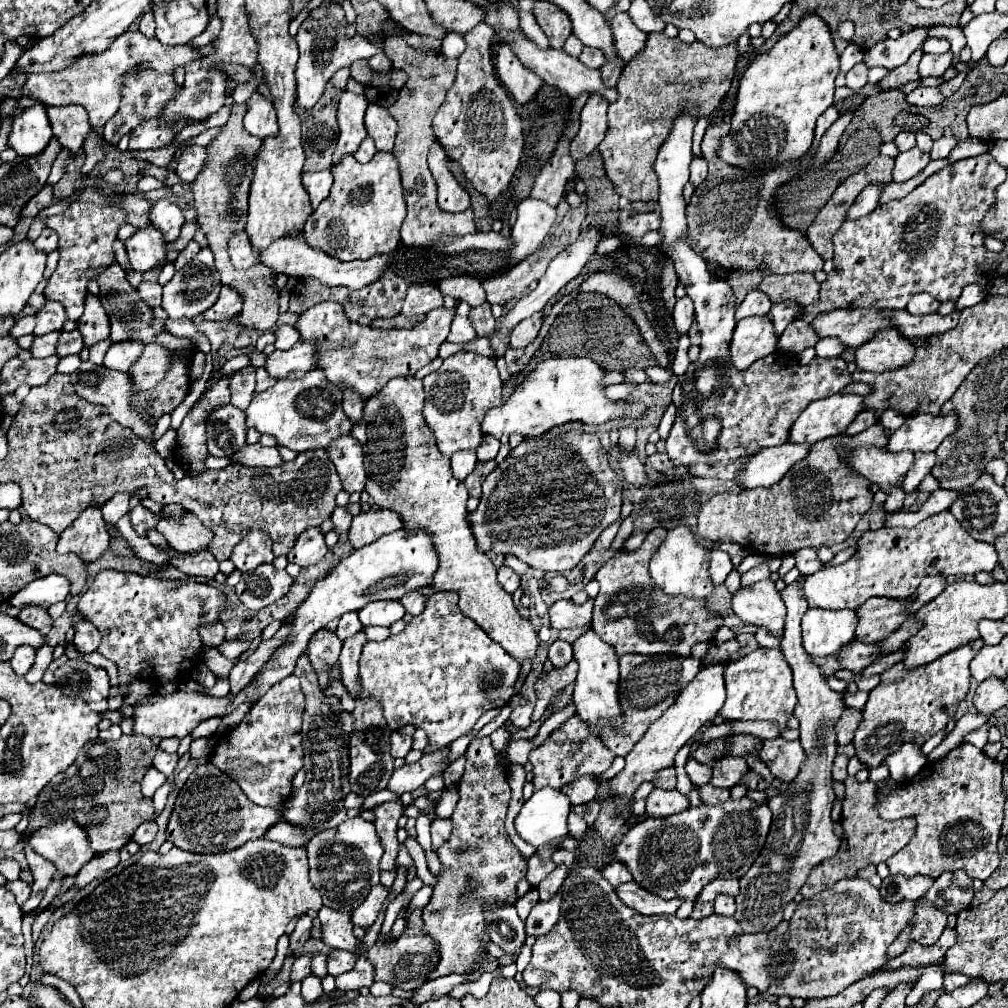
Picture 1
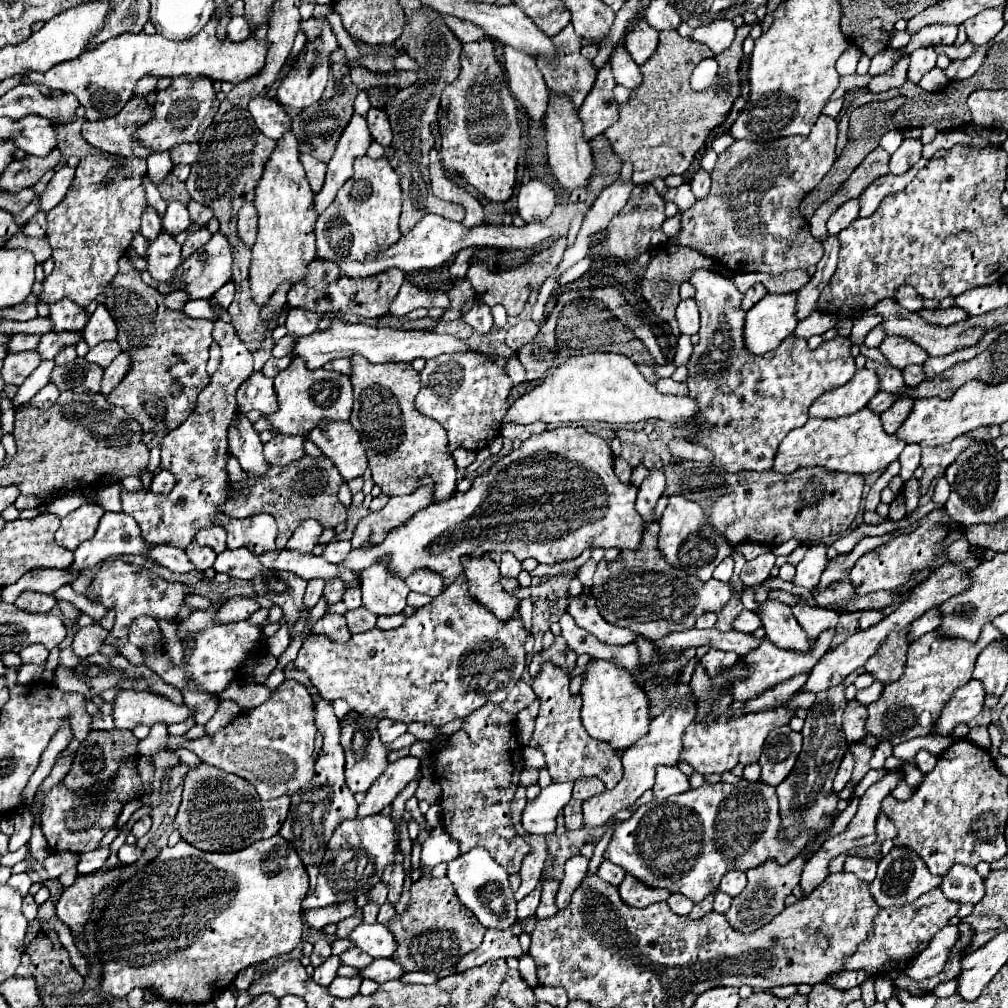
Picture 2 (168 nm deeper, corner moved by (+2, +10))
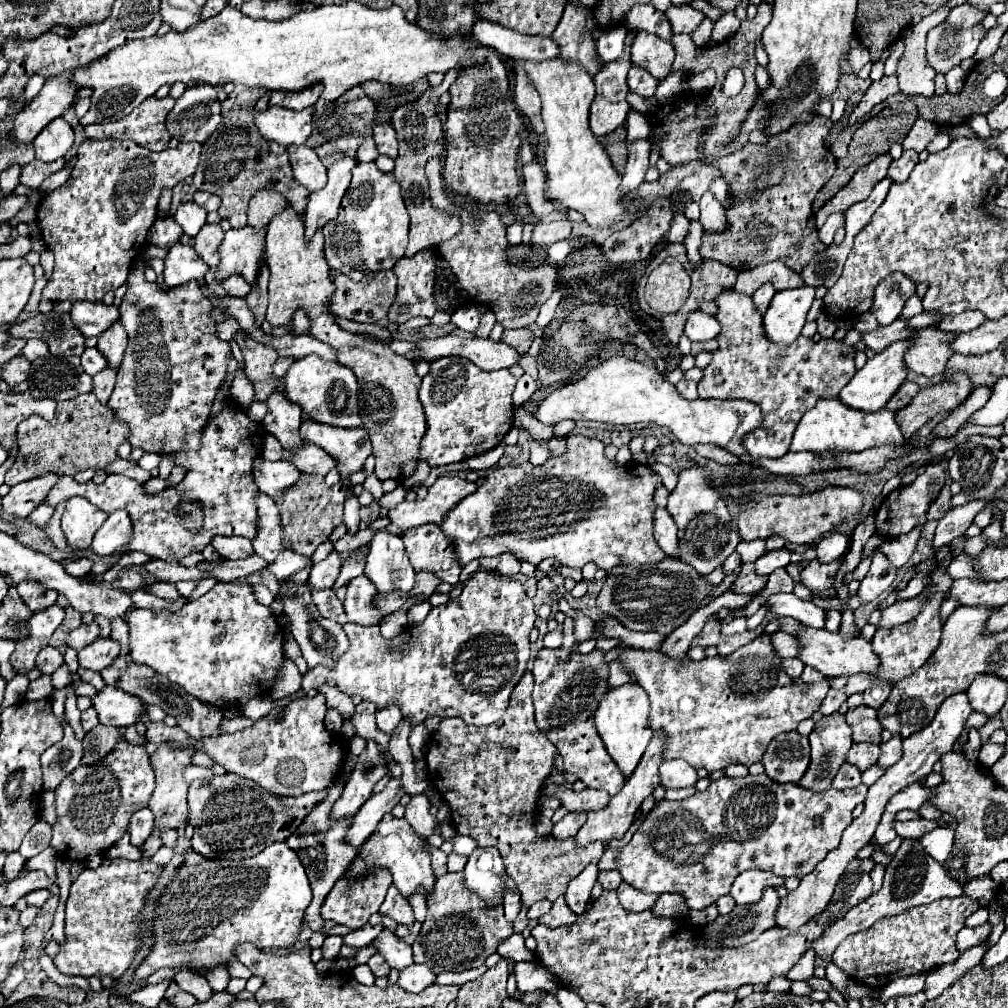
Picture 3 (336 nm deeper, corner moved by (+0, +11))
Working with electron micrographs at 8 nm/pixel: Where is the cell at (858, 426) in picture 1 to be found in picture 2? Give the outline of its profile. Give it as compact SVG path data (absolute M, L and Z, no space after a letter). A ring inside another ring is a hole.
M878 392L878 394L868 402L866 408L870 408L870 410L876 412L876 414L882 414L886 408L892 406L892 402L894 402L894 396L892 396L892 394L888 394L888 392Z

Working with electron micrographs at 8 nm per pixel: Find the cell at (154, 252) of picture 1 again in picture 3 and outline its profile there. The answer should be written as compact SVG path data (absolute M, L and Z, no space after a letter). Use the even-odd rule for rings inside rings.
M172 245L168 251L168 257L164 259L164 281L168 287L178 287L192 279L202 279L210 267L198 257L198 253L188 245Z

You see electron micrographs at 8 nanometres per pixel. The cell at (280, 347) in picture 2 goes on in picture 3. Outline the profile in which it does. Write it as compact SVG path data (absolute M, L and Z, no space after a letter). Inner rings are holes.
M299 309L294 314L293 325L294 325L293 331L294 335L305 334L308 331L310 327L310 321L302 309Z

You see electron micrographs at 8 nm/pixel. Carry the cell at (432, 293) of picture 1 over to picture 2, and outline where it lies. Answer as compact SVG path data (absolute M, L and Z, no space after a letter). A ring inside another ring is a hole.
M406 280L390 306L390 314L406 316L416 308L448 308L448 296L442 290L424 290Z

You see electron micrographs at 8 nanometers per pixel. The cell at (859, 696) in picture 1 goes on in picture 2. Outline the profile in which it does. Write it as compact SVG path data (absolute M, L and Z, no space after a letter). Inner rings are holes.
M874 682L872 686L868 686L868 688L864 688L864 690L858 690L858 692L856 692L856 700L858 700L860 704L868 706L868 704L872 704L880 694L882 694L882 684L880 684L880 682Z

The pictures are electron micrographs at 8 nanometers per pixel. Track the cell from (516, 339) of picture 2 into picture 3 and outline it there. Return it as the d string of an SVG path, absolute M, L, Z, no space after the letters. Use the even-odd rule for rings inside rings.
M510 329L510 331L502 333L502 341L524 355L524 353L528 353L528 349L534 341L534 333L532 333L532 329Z

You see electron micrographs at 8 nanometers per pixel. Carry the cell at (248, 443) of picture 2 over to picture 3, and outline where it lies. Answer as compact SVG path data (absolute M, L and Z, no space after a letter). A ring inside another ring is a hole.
M258 457L254 467L254 477L262 493L266 493L274 501L280 501L282 493L290 489L290 485L298 483L300 471L290 461L272 463L272 461L266 461L264 457Z

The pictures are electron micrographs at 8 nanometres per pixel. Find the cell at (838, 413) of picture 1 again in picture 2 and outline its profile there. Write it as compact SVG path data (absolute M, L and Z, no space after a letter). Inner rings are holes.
M862 368L844 386L838 386L836 390L828 390L824 392L824 396L816 398L816 402L808 410L808 416L810 418L850 416L862 410L876 392L878 392L876 372Z

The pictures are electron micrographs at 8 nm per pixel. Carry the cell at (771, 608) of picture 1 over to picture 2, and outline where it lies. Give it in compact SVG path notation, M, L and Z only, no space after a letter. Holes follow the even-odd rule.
M768 598L758 604L756 614L762 620L766 638L770 638L770 642L774 642L776 646L794 652L808 652L812 648L788 604Z

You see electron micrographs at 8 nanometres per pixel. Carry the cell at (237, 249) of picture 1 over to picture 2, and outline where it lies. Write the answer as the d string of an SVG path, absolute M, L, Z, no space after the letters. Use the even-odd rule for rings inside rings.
M248 202L240 208L238 214L238 238L242 240L244 246L252 246L256 240L256 226L258 226L258 216L256 216L256 208Z

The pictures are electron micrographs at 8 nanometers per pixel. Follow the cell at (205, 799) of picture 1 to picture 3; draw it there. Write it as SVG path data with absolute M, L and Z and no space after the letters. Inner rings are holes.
M234 773L216 775L210 781L192 781L188 789L188 823L194 825L192 847L206 859L252 857L274 841L286 841L324 799L326 789L300 797L274 797L254 781Z

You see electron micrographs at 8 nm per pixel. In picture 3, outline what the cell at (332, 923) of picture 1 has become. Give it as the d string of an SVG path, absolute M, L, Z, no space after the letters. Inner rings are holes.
M382 931L376 939L374 939L374 947L380 951L380 955L386 959L386 963L392 969L406 969L414 963L412 959L412 947L402 943L392 931Z

